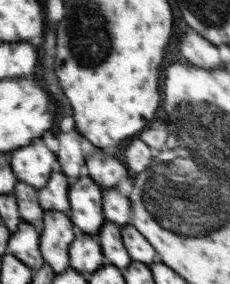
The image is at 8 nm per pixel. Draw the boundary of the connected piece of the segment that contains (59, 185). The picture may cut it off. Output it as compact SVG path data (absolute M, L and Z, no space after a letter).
M60 167L54 170L48 186L39 189L41 203L46 212L57 210L71 214L71 185L70 177Z

